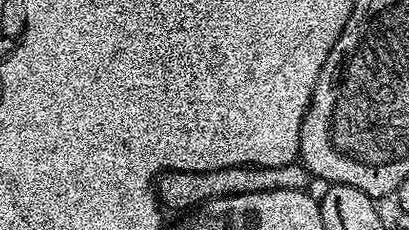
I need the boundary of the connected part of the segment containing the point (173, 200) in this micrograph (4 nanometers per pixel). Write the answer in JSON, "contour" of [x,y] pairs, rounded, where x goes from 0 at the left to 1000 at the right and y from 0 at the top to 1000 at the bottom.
{"contour":[[[729,704],[697,722],[553,726],[540,739],[506,739],[501,752],[406,743],[381,783],[379,835],[406,904],[411,896],[418,909],[457,917],[543,852],[672,830],[677,817],[743,826],[758,809],[756,787],[760,791],[760,770],[748,726]]]}

